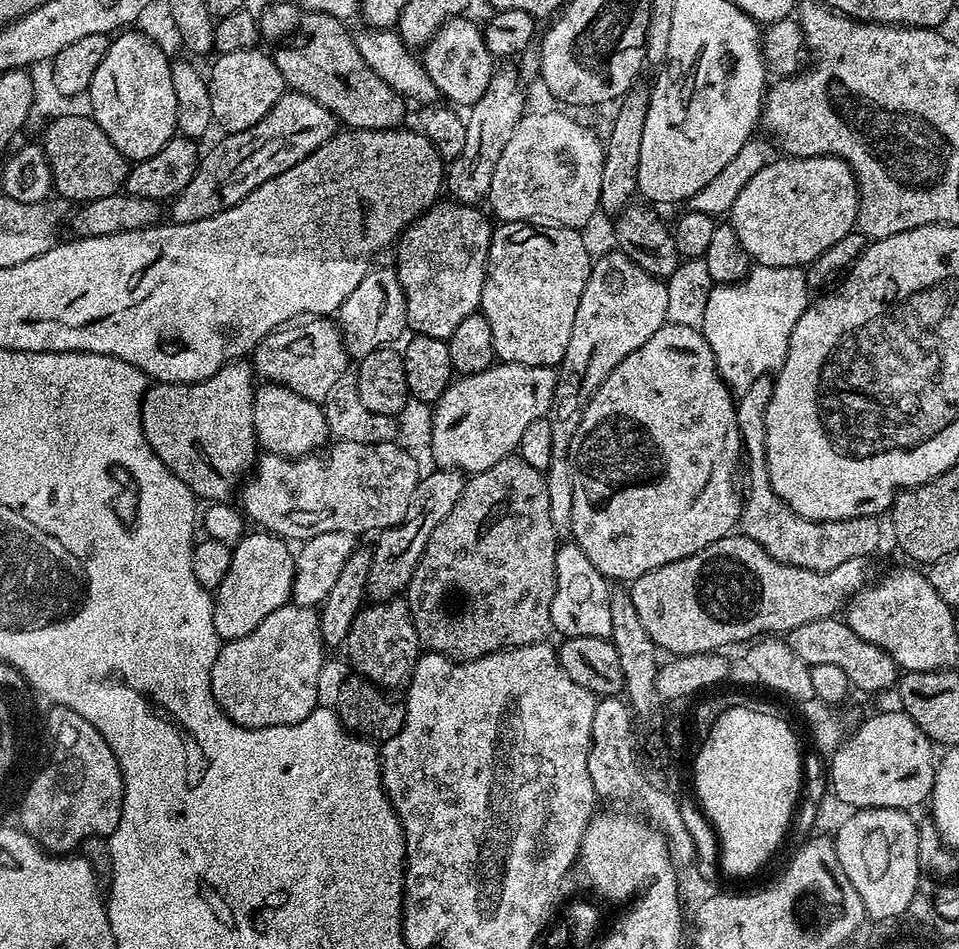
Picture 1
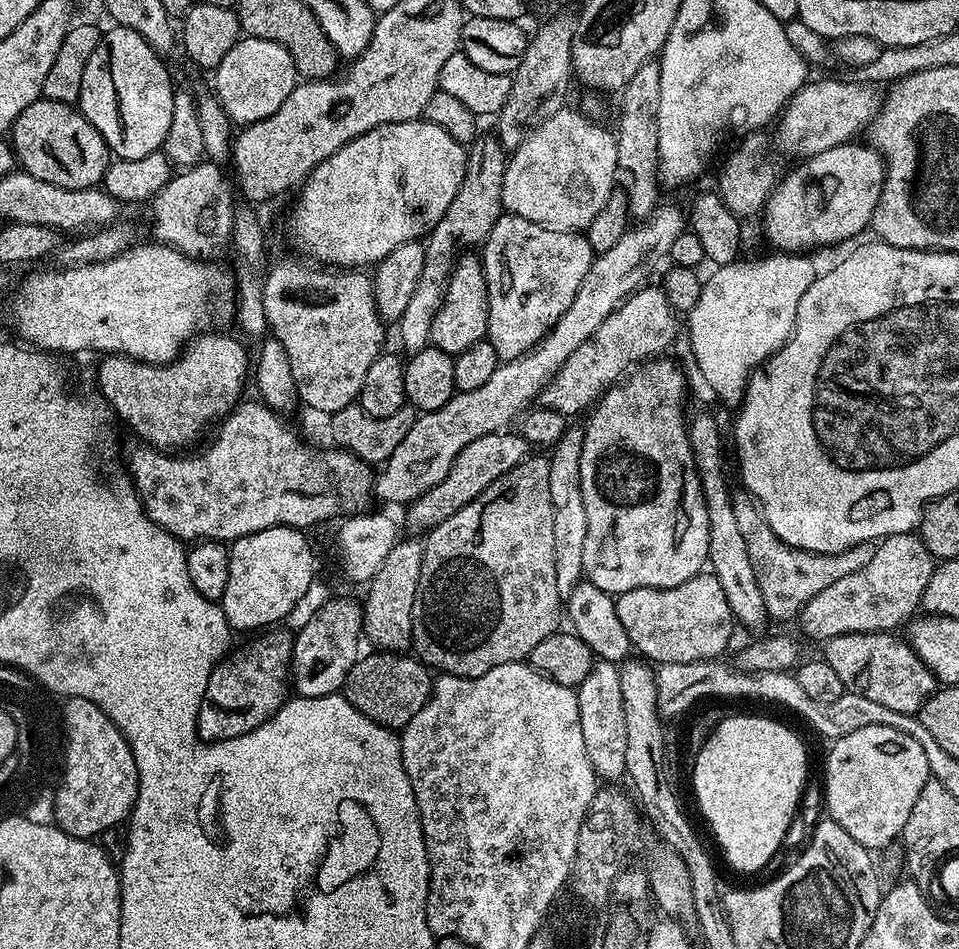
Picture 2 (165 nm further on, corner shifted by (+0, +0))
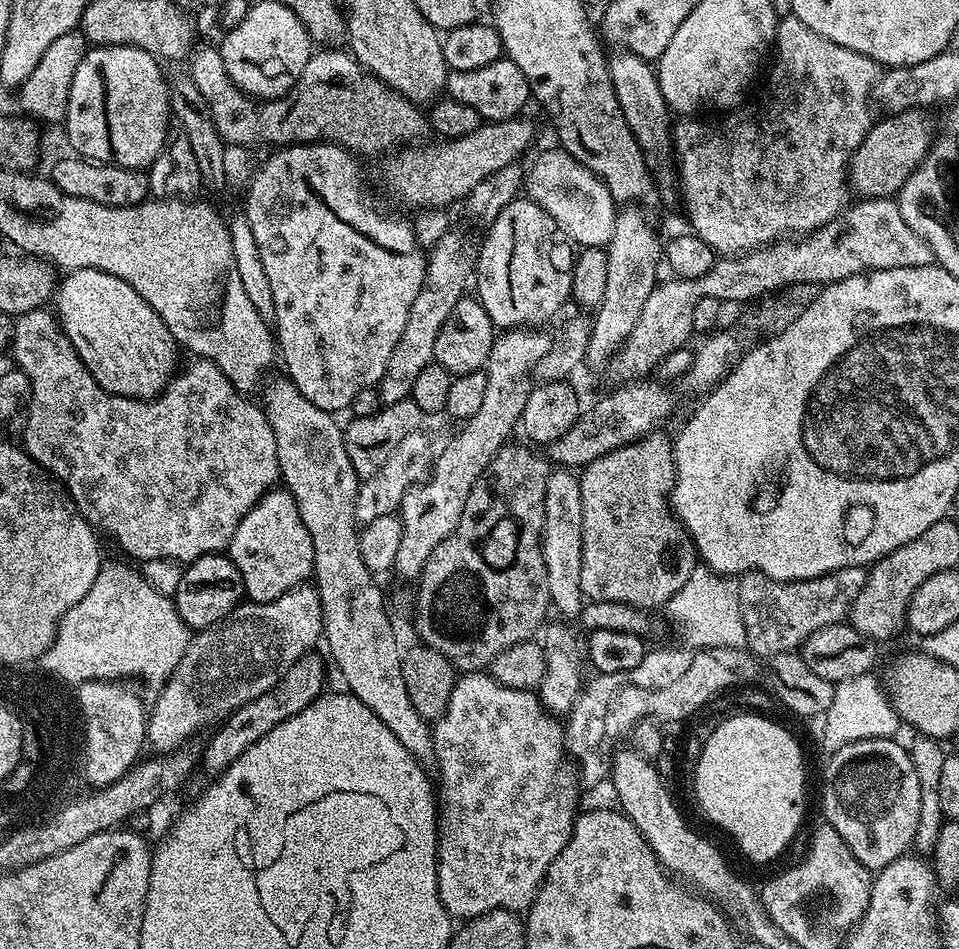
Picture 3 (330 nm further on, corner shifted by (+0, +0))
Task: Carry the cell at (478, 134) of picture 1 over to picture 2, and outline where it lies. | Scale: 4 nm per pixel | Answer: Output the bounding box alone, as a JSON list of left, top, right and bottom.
[398,139,506,353]

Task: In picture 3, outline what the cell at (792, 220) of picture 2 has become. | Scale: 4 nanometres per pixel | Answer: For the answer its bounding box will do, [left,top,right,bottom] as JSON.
[848,108,934,200]

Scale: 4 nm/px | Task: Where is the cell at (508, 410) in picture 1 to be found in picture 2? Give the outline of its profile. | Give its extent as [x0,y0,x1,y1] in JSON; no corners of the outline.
[538,287,678,418]

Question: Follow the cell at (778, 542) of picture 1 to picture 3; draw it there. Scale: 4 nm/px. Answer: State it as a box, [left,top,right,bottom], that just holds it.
[738,567,867,658]

